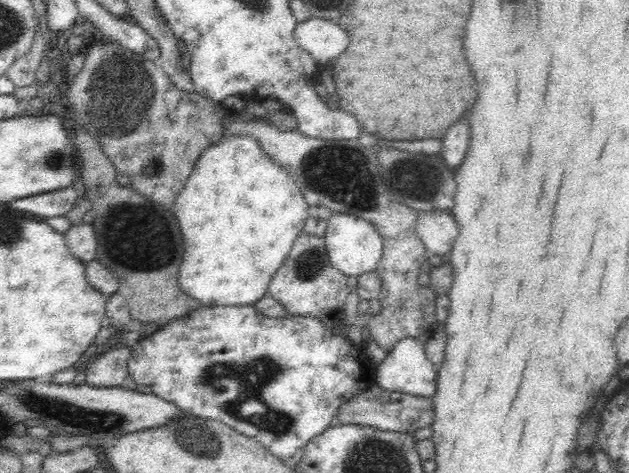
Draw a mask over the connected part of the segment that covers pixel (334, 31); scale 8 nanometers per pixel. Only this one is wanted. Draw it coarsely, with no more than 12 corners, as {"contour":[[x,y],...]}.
{"contour":[[310,17],[294,29],[296,44],[320,66],[348,45],[342,26]]}

